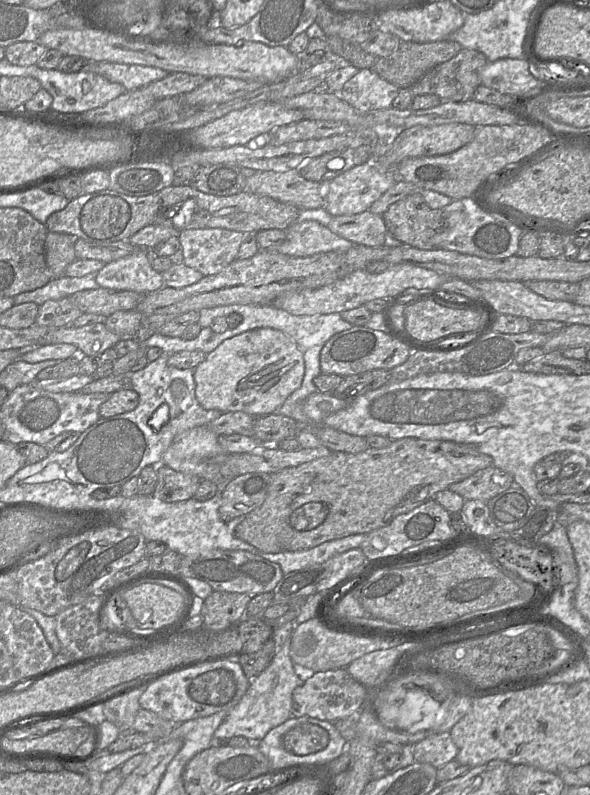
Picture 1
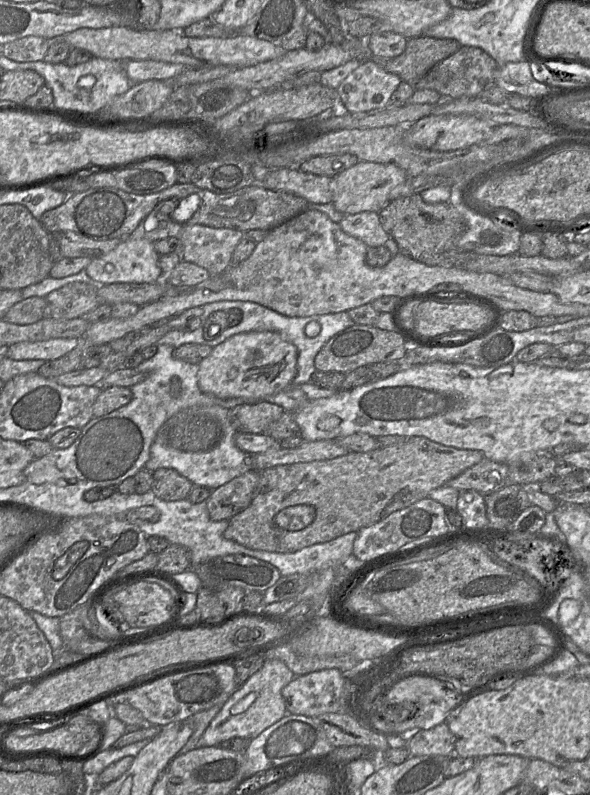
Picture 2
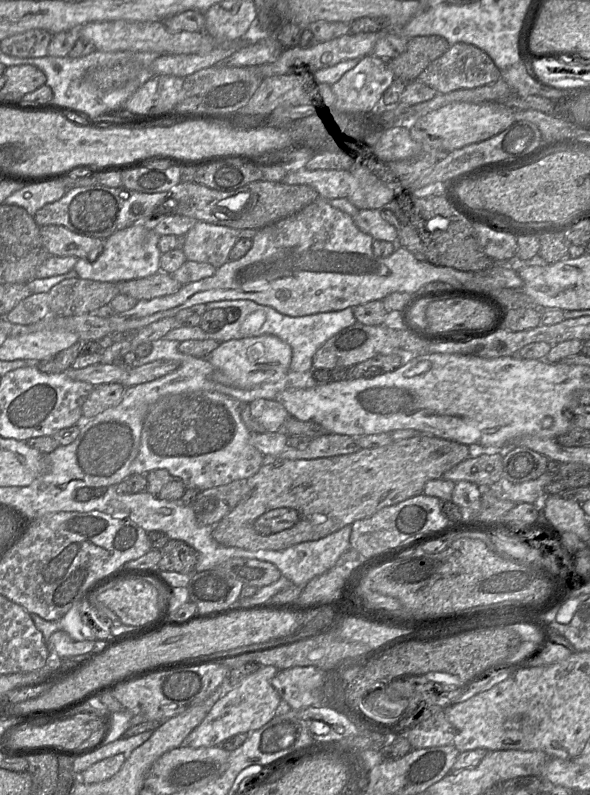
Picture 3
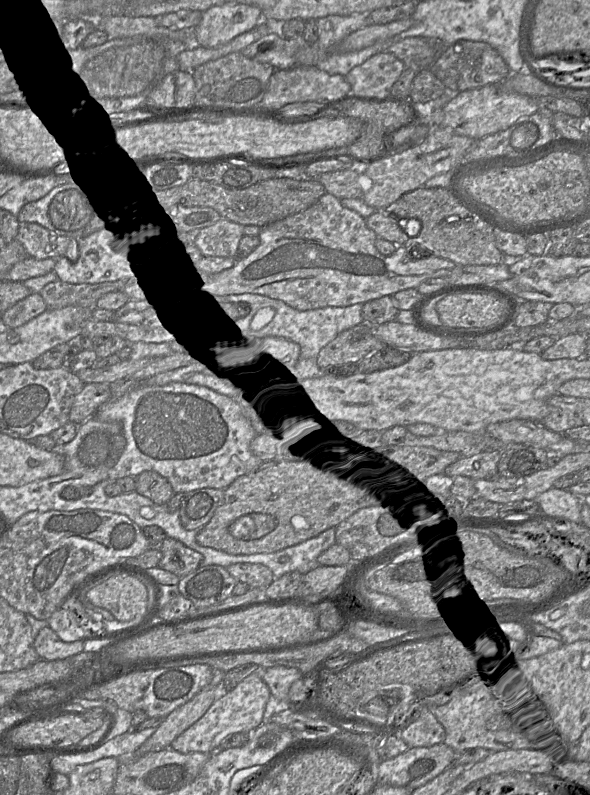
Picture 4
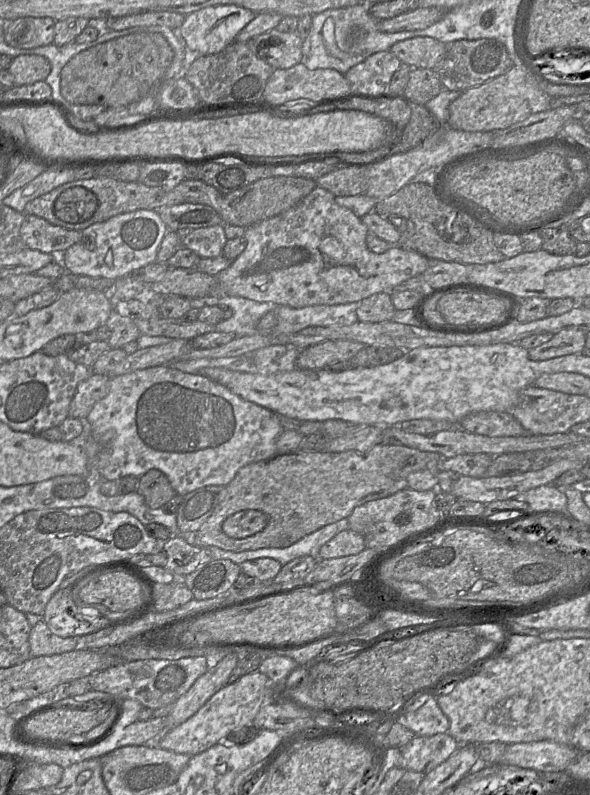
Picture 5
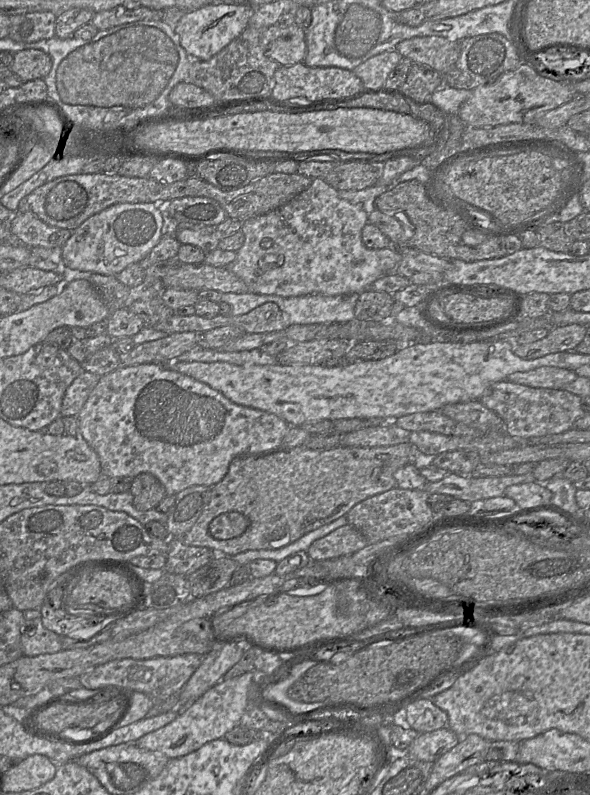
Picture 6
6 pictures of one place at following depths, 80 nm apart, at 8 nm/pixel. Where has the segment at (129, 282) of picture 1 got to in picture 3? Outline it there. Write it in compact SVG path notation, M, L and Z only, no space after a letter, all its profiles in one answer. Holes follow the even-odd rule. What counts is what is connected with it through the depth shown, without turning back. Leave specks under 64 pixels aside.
M142 222L118 230L105 240L105 246L98 258L91 262L87 258L78 258L74 270L79 278L100 282L118 283L144 278L160 271L161 252L158 247L160 236L148 229Z

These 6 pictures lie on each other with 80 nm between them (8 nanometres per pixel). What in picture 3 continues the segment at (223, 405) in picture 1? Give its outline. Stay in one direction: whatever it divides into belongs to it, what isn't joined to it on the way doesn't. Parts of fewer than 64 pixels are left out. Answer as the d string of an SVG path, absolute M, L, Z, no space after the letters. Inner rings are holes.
M273 335L234 339L223 343L207 356L213 367L213 380L221 384L249 389L263 383L277 382L289 370L292 349L289 344Z

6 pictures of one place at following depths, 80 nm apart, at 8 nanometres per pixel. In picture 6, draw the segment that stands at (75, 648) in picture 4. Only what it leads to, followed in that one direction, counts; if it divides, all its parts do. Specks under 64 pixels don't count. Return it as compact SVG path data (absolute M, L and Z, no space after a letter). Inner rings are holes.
M40 610L24 611L26 620L21 632L24 656L55 653L62 649L62 636L43 625Z

